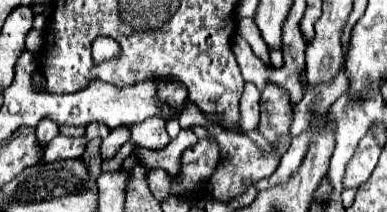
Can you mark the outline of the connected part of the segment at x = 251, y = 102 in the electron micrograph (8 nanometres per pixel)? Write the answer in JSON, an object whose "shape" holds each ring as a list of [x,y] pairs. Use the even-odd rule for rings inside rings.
{"shape":[[[246,83],[239,104],[240,127],[242,131],[252,131],[260,121],[260,91],[256,85]]]}

